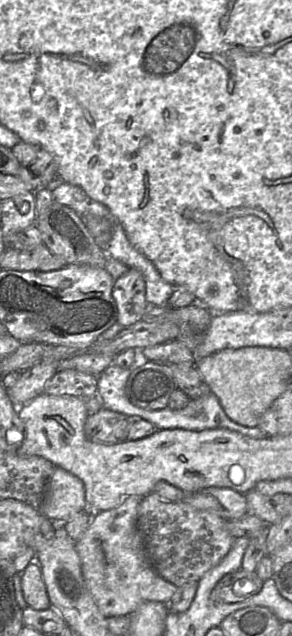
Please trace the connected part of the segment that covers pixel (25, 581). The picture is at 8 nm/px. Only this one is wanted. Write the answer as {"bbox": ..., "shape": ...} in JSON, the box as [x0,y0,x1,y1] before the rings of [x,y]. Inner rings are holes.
{"bbox":[20,560,51,610],"shape":[[[34,560],[20,575],[21,589],[27,606],[36,610],[45,610],[51,607],[46,584],[39,563]]]}

